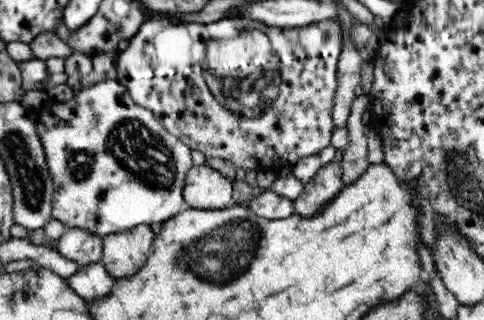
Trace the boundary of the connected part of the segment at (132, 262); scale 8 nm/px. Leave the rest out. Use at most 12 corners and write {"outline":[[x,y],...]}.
{"outline":[[150,225],[103,236],[109,276],[127,278],[145,264]]}

